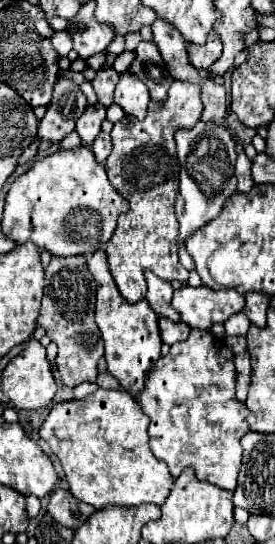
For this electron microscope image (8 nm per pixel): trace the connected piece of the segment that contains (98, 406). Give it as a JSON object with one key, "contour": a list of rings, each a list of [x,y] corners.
{"contour":[[[99,388],[95,394],[87,396],[87,400],[69,400],[55,404],[49,416],[45,418],[43,426],[39,428],[39,436],[59,456],[69,482],[69,490],[81,502],[87,502],[95,508],[163,504],[171,492],[173,476],[167,472],[167,466],[151,452],[147,426],[149,418],[139,408],[135,396],[131,396],[125,390]]]}

